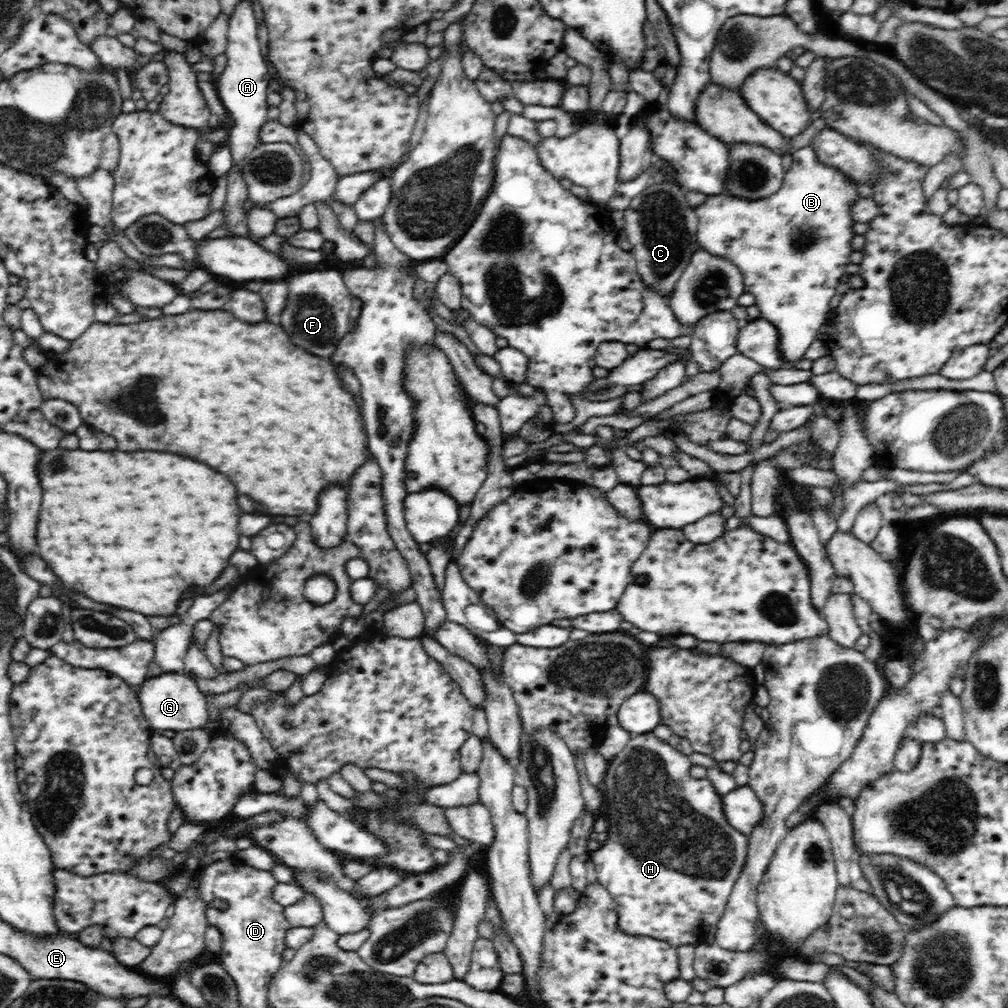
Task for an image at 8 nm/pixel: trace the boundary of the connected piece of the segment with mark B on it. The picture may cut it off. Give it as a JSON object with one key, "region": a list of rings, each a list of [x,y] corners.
{"region":[[[811,144],[791,153],[793,165],[785,172],[784,182],[778,192],[771,194],[768,198],[760,198],[754,200],[746,200],[745,198],[736,198],[722,195],[707,195],[706,200],[695,207],[695,213],[698,217],[697,241],[699,246],[707,250],[712,256],[723,256],[730,262],[733,262],[742,273],[744,290],[755,298],[755,305],[760,310],[760,318],[771,322],[779,332],[779,349],[781,357],[786,362],[786,367],[790,367],[789,362],[802,360],[806,350],[814,340],[817,339],[818,330],[821,326],[829,322],[828,311],[830,310],[830,302],[836,294],[835,288],[838,286],[840,277],[845,272],[848,263],[848,256],[854,250],[850,246],[850,241],[856,236],[852,229],[853,218],[850,216],[851,206],[861,198],[856,192],[856,183],[850,181],[850,176],[844,174],[841,170],[833,166],[826,166],[817,159],[817,154],[811,148]]]}

